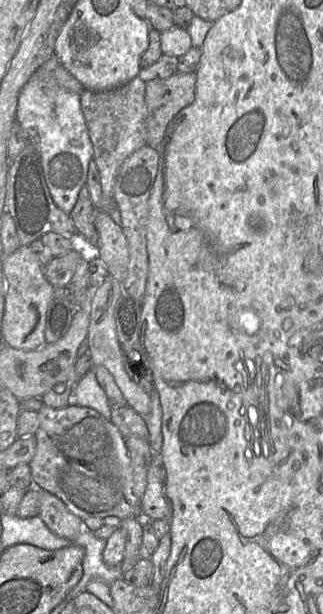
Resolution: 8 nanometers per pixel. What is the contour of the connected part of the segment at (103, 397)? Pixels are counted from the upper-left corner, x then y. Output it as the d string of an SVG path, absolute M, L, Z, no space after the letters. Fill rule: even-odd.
M89 370L74 386L72 403L96 410L106 419L111 420L111 403L105 391L97 381L93 370Z

